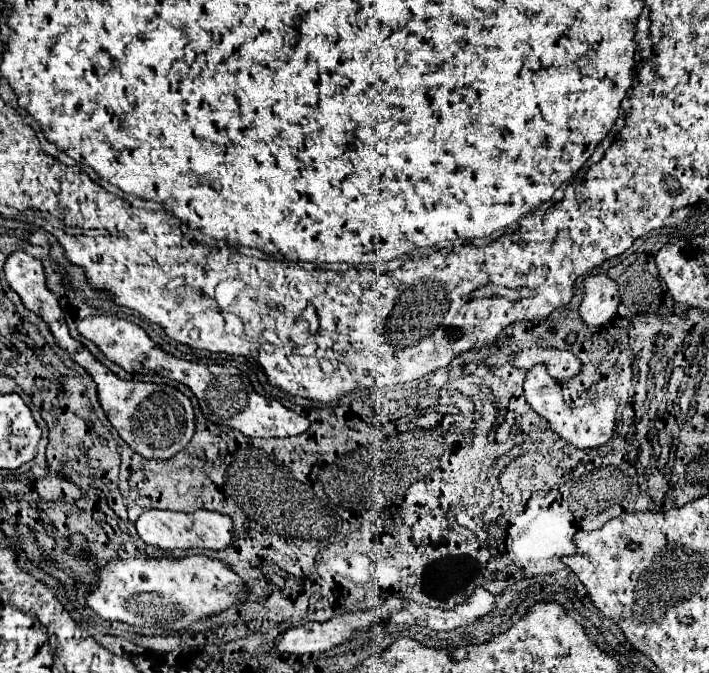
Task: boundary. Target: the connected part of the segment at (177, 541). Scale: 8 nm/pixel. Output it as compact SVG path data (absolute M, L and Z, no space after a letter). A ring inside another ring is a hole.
M199 509L193 513L177 513L177 511L145 511L137 523L137 533L147 545L155 545L159 549L227 549L233 543L233 521L229 515Z

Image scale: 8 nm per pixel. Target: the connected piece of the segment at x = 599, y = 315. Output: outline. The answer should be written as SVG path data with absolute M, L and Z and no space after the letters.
M587 275L583 279L583 301L579 303L579 315L585 325L605 325L619 307L617 283L607 275Z

